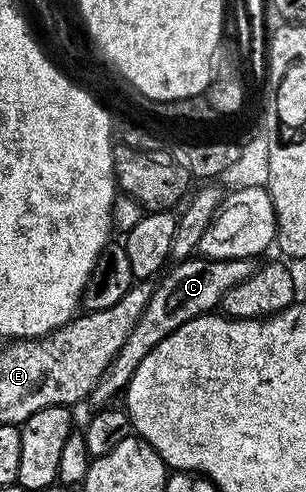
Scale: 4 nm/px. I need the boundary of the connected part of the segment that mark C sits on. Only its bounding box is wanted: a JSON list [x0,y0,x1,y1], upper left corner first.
[89,258,257,409]

